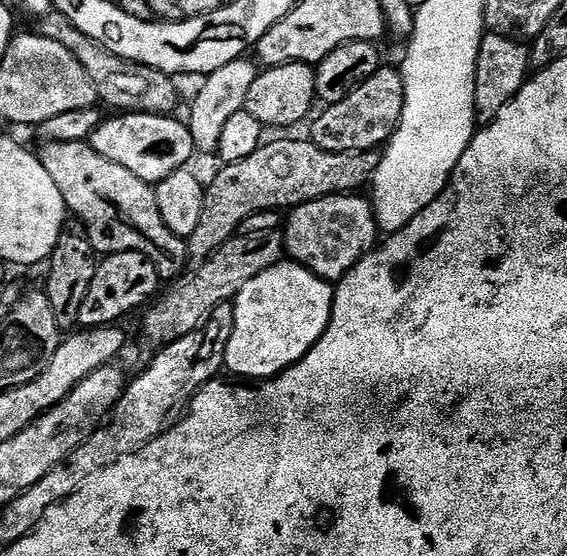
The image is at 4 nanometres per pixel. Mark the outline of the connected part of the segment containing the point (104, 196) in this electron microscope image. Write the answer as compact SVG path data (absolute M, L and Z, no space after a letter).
M89 141L47 142L41 149L44 168L48 168L48 176L56 180L67 211L79 218L75 219L99 255L140 252L152 260L163 283L173 283L187 273L187 239L176 237L164 224L158 209L152 208L155 187L151 183L132 176L128 168L120 168L120 164L112 164L112 160L104 160L100 152L90 147Z

